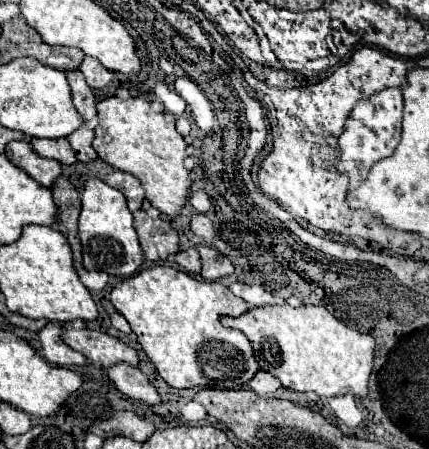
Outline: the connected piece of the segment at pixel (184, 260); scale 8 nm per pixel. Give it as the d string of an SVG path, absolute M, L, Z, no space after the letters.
M189 247L185 251L179 251L175 255L175 261L187 271L187 273L195 273L199 275L201 273L201 259L199 259L199 253L195 247Z

